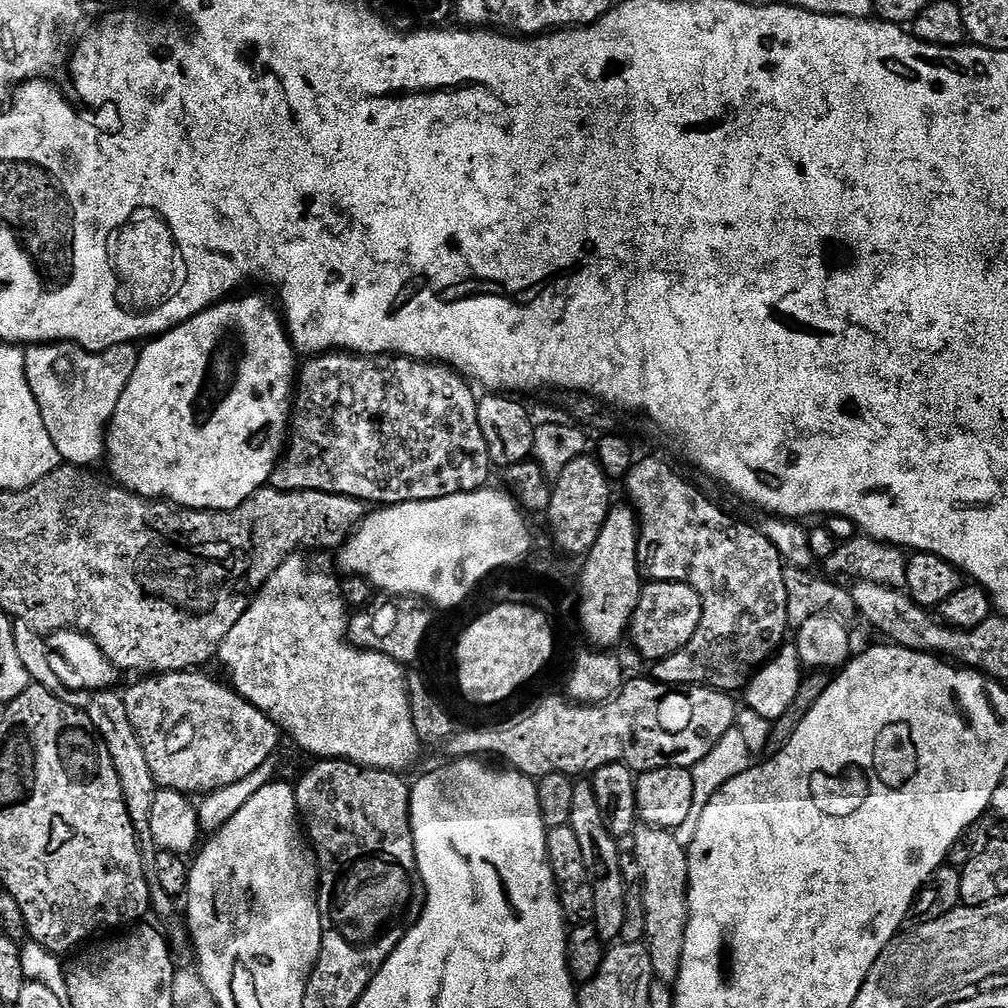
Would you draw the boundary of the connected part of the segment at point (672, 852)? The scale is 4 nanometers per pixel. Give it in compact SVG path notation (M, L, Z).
M647 826L637 827L630 837L630 843L633 844L633 848L630 848L631 855L635 856L638 862L640 884L644 887L644 913L646 914L646 930L644 935L646 937L646 947L650 954L650 962L652 963L652 975L655 979L663 981L664 984L675 985L680 973L680 967L682 966L682 950L686 942L686 926L688 925L688 849L678 846L675 835L669 829L650 828Z

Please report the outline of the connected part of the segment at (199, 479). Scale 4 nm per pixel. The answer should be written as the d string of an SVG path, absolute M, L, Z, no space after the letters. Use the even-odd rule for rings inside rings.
M244 294L220 301L178 327L149 339L140 348L138 366L134 366L134 374L130 374L130 382L126 382L126 390L122 390L122 398L118 398L118 406L112 421L108 423L106 441L106 465L112 471L111 479L127 492L145 496L148 500L167 500L179 508L234 510L234 506L242 506L242 502L246 502L259 488L271 481L272 472L286 447L286 437L290 431L290 405L294 400L294 381L298 376L298 353L292 346L292 339L288 337L287 327L277 305L272 305L264 296L240 295Z

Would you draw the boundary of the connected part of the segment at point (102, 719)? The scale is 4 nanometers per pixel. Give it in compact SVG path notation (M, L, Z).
M96 690L92 692L90 706L86 711L90 722L94 722L96 732L102 738L106 750L110 750L110 762L114 762L114 770L118 770L118 782L122 782L122 798L126 802L126 810L136 824L142 862L145 869L151 870L158 849L150 834L150 809L154 807L158 785L154 774L150 774L150 766L146 763L146 754L142 750L142 742L134 726L130 726L130 713L126 711L126 702L119 691Z

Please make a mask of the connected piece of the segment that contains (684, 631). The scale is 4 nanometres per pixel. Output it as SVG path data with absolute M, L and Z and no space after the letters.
M657 580L641 587L638 606L632 615L630 640L632 644L648 659L655 662L682 650L690 638L694 638L694 630L698 630L698 622L702 618L702 606L698 594L688 584Z

